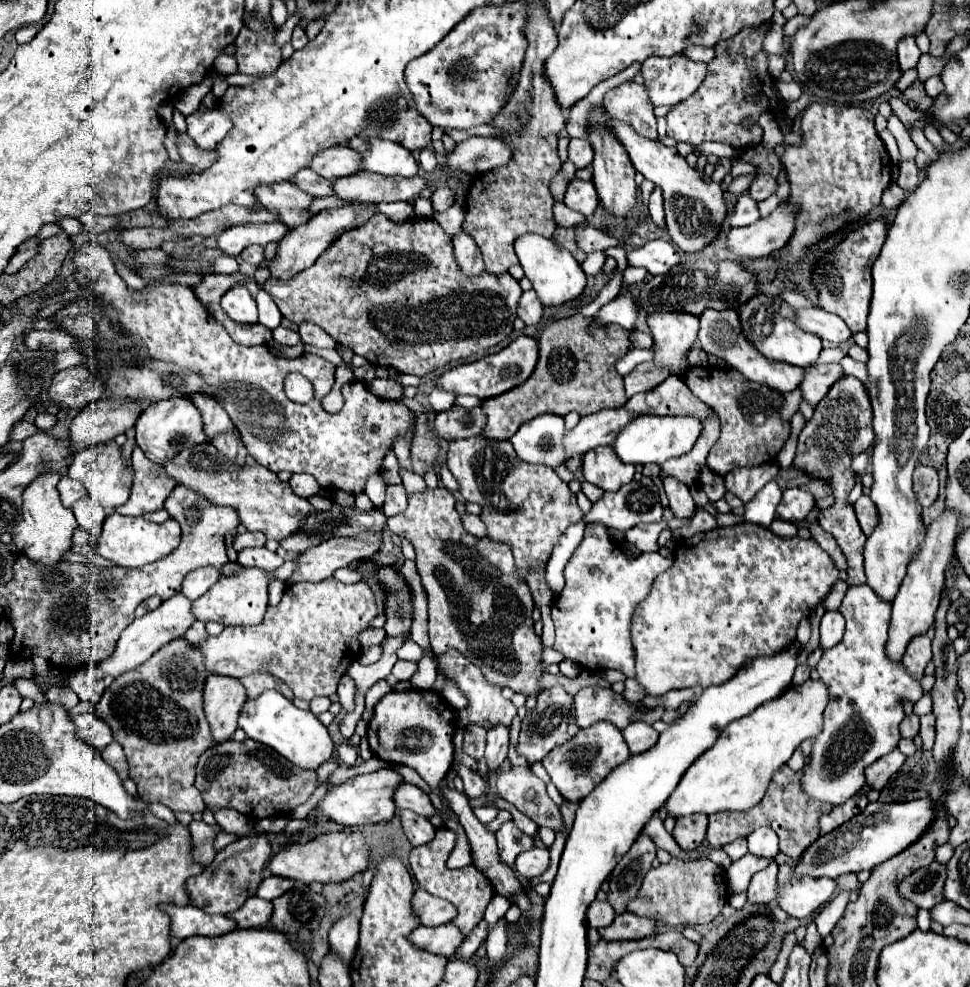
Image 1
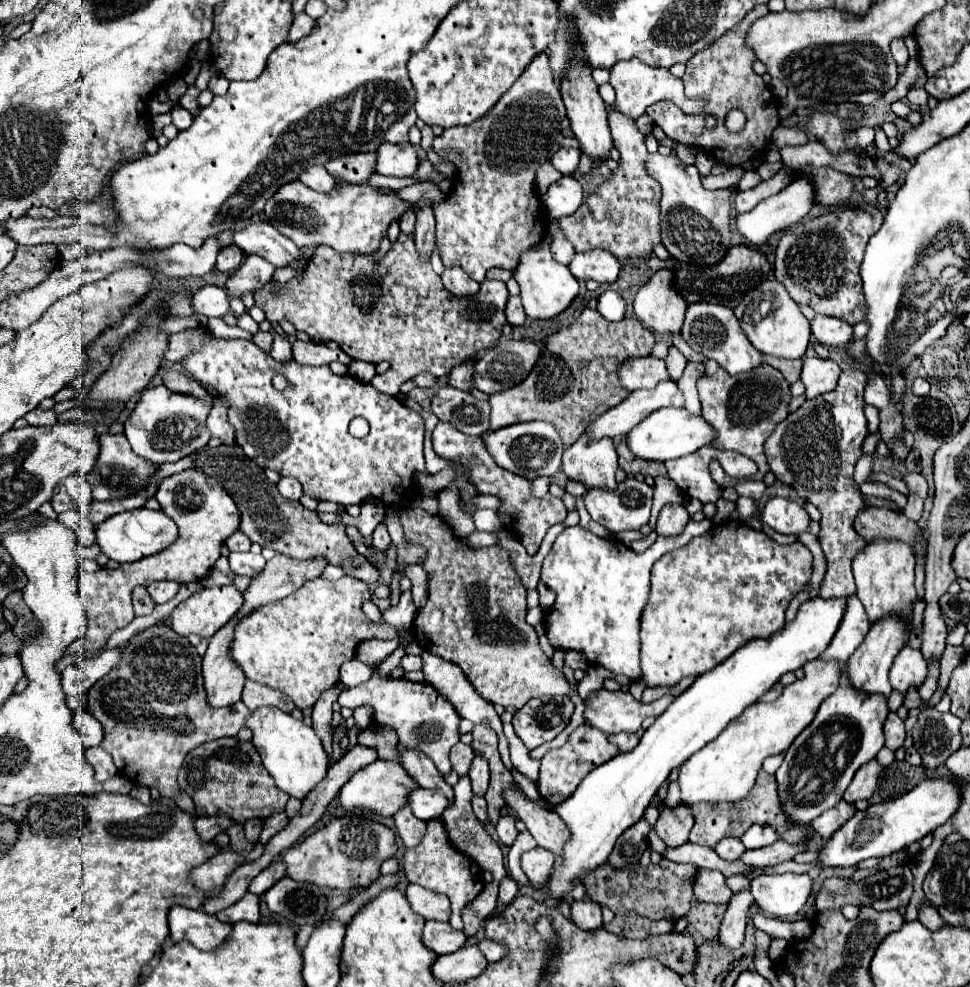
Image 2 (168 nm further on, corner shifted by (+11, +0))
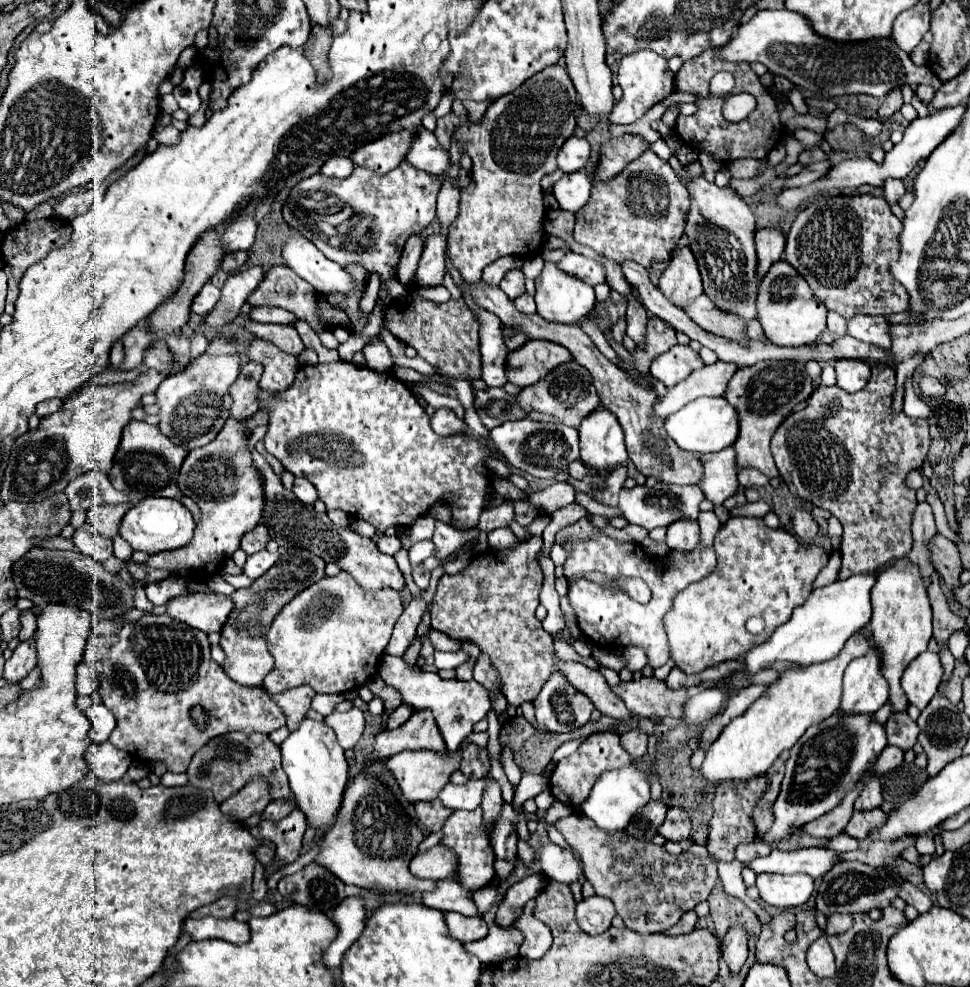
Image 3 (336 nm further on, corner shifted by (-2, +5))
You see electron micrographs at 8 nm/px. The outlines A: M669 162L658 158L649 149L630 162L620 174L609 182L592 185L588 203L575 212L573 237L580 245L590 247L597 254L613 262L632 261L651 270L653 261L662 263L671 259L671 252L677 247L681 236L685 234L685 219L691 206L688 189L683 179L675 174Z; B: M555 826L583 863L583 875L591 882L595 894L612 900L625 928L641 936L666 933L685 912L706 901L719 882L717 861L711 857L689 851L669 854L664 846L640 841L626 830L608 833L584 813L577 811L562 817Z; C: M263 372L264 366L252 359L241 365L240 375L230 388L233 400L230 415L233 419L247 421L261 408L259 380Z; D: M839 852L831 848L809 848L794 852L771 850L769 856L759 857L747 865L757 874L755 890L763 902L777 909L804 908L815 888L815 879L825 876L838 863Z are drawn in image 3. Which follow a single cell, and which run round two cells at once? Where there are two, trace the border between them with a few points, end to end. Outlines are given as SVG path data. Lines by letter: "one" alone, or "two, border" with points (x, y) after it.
A: one
B: one
C: one
D: two, border (757, 875), (760, 872), (784, 874), (803, 872), (815, 878)

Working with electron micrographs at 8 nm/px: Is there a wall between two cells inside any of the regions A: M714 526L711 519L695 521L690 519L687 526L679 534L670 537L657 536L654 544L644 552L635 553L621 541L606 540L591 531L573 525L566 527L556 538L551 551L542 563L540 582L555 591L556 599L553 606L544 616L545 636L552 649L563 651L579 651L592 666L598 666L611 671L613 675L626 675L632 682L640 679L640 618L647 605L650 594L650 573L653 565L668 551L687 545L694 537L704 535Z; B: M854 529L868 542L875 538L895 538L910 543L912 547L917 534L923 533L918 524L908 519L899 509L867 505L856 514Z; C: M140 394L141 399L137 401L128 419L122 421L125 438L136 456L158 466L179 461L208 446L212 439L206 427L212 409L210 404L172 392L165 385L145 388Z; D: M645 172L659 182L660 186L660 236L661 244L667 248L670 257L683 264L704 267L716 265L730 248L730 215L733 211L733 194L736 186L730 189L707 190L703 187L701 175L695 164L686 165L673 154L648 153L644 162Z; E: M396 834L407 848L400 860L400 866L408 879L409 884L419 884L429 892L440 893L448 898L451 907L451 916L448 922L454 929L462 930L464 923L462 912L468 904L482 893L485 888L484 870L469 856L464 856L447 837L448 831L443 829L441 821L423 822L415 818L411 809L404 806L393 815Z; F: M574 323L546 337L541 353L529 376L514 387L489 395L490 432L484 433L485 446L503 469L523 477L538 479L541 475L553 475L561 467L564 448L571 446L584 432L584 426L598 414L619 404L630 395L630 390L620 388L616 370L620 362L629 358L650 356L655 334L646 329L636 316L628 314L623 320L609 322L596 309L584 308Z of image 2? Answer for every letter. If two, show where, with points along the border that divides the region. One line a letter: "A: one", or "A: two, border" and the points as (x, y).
A: one
B: one
C: one
D: one
E: two, border (426, 823), (422, 839), (417, 844), (407, 848)
F: two, border (490, 431), (503, 428), (515, 422), (535, 419), (547, 420), (554, 427), (565, 446)

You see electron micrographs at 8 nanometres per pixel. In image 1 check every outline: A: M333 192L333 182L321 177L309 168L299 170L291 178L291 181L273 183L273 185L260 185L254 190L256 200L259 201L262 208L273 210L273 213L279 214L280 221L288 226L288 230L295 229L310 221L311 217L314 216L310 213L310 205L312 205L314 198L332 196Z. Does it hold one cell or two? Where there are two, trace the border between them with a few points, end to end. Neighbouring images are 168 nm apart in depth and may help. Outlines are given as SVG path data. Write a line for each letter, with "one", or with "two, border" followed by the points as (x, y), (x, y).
A: two, border (290, 181), (303, 191), (315, 197)

